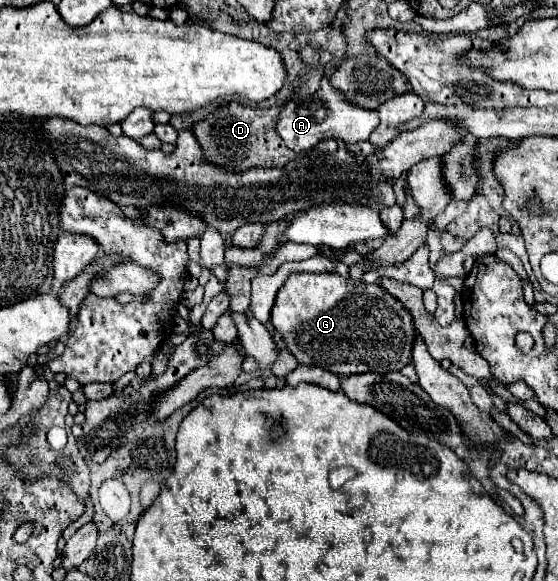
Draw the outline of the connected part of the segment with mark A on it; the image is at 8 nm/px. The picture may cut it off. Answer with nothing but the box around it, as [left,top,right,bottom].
[277,77,381,153]

